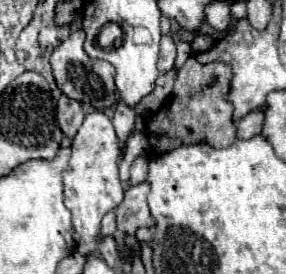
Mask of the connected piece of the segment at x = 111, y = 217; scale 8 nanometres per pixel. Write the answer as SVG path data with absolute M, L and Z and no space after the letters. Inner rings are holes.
M108 212L104 218L102 218L102 232L100 236L112 236L116 232L116 214L114 212Z

